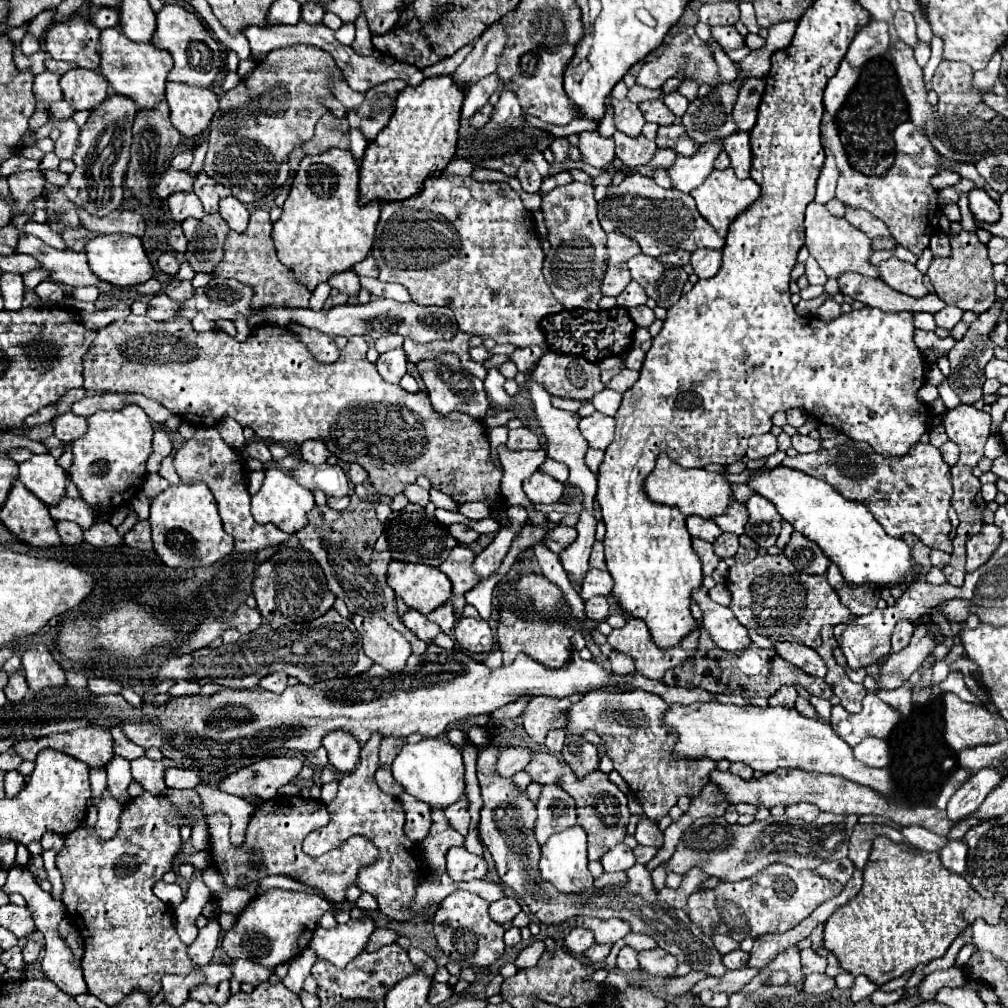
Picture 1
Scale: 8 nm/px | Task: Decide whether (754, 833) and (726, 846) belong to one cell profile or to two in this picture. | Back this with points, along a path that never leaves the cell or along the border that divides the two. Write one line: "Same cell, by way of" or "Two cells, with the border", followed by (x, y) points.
Same cell, by way of (738, 844)

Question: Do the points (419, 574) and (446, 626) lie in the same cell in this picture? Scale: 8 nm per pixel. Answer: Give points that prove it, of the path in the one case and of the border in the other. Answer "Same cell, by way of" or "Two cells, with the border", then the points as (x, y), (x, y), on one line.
Two cells, with the border (426, 615), (434, 611), (434, 609), (440, 607), (440, 605), (444, 605), (444, 603), (451, 601)

